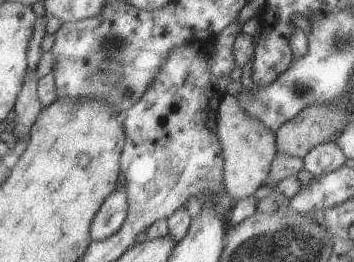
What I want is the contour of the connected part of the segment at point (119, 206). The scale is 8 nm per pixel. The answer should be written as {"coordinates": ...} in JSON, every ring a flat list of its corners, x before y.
{"coordinates":[[125,190,113,191,107,195,91,221,90,240,102,241,119,231,127,217,128,209]]}

